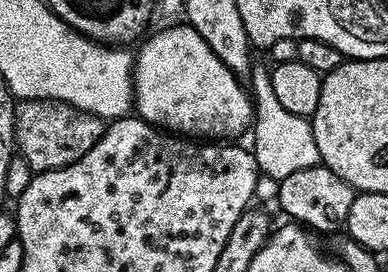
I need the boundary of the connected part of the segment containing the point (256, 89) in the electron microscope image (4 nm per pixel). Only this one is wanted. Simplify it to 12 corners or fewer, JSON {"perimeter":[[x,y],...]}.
{"perimeter":[[253,63],[252,153],[279,182],[321,163],[311,121],[275,97]]}

